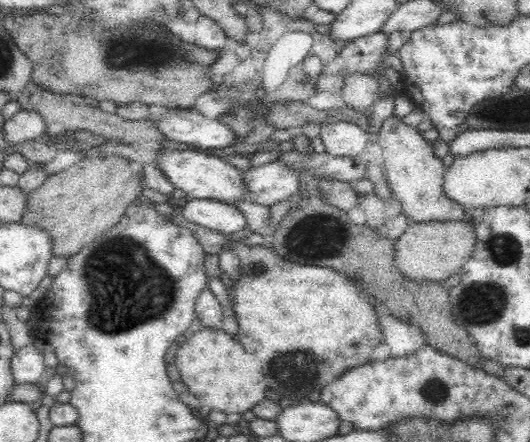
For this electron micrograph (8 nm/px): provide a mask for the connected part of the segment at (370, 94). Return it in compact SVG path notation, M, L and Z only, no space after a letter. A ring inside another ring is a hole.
M358 71L346 75L343 81L340 97L344 101L344 106L369 114L379 98L378 81L372 75Z

